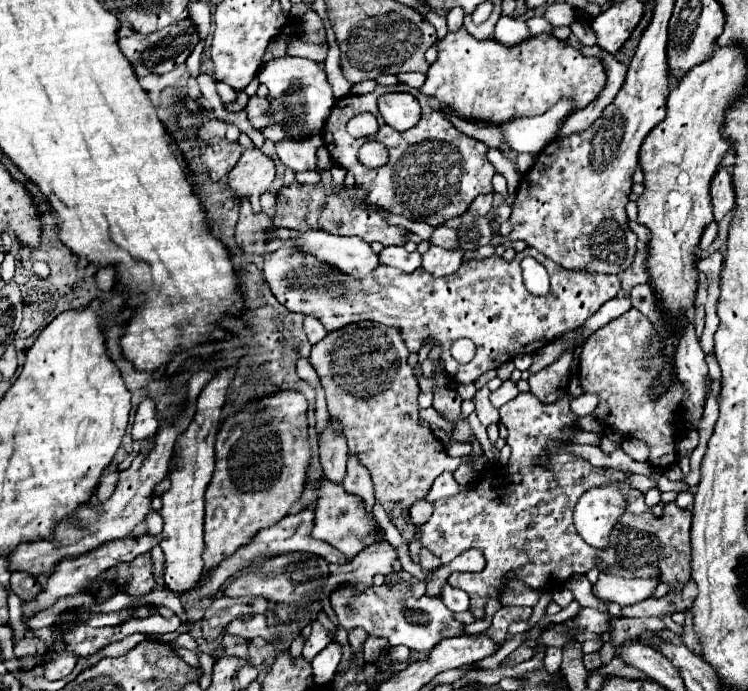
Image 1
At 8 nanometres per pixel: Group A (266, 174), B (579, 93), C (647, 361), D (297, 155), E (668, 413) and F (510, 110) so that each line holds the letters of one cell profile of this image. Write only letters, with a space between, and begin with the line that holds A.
A
B F
C E
D

